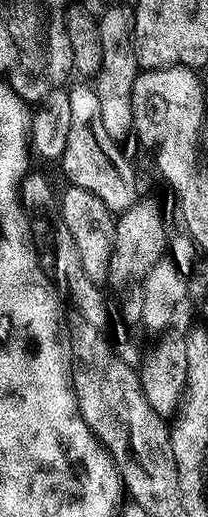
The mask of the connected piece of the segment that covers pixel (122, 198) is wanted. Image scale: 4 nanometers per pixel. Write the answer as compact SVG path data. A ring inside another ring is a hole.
M71 85L69 87L72 128L68 132L68 148L60 159L62 170L66 173L65 181L71 186L79 186L92 192L92 196L100 196L100 200L104 200L104 204L111 212L131 209L140 198L138 186L134 183L134 170L130 167L129 160L122 155L123 147L114 142L112 136L108 136L108 132L104 129L104 119L100 117L100 96L96 96L93 85L78 85L82 86Z

